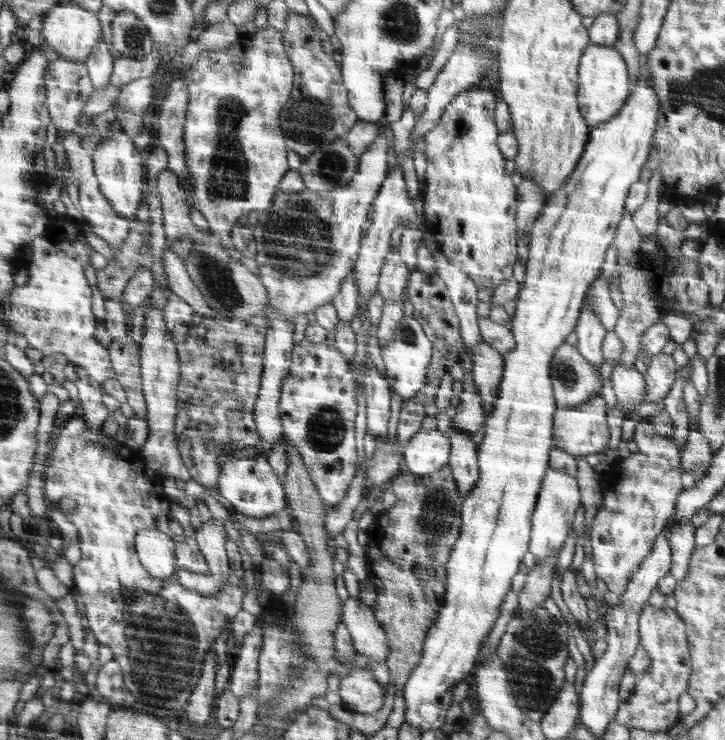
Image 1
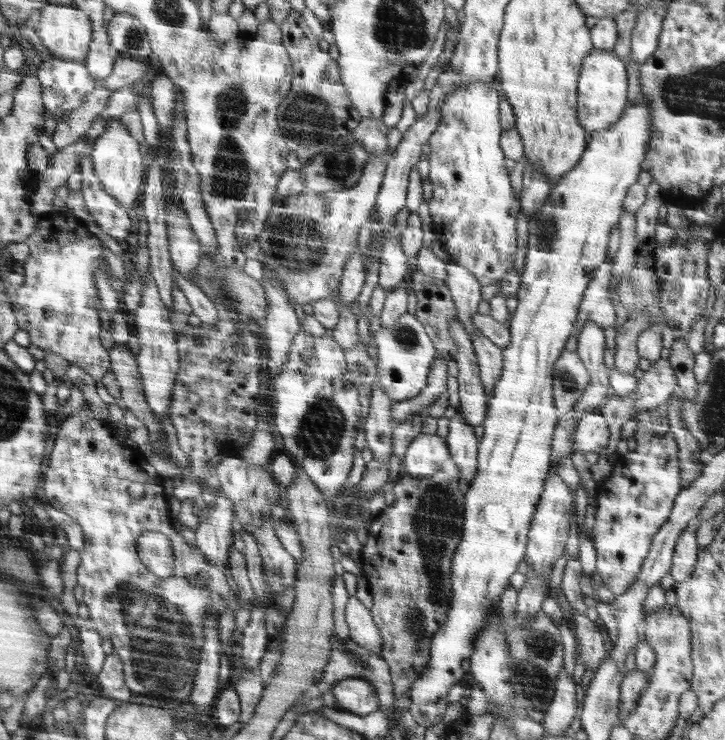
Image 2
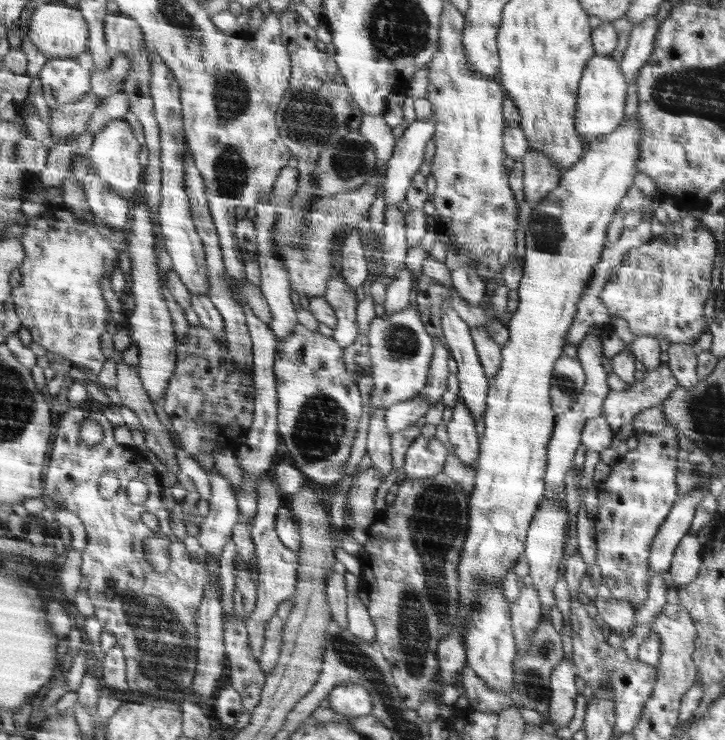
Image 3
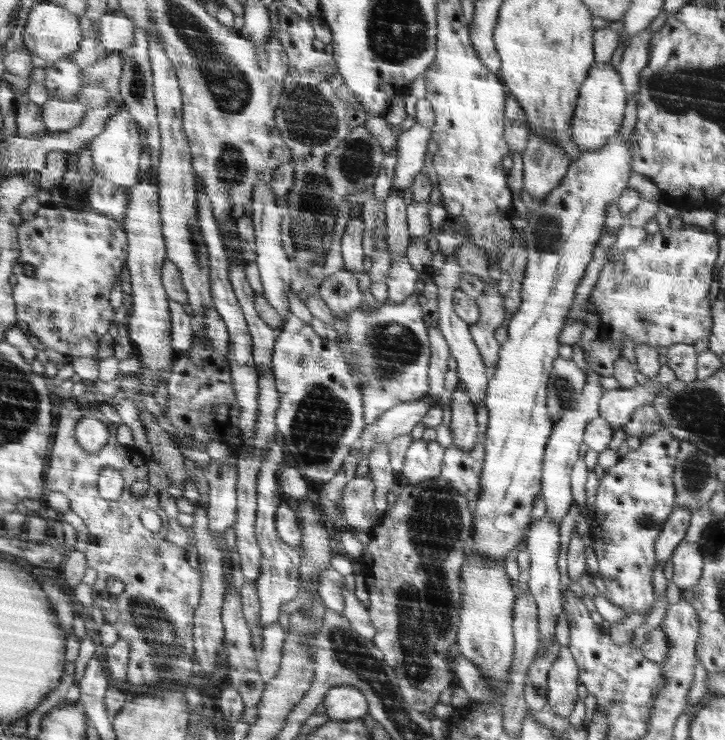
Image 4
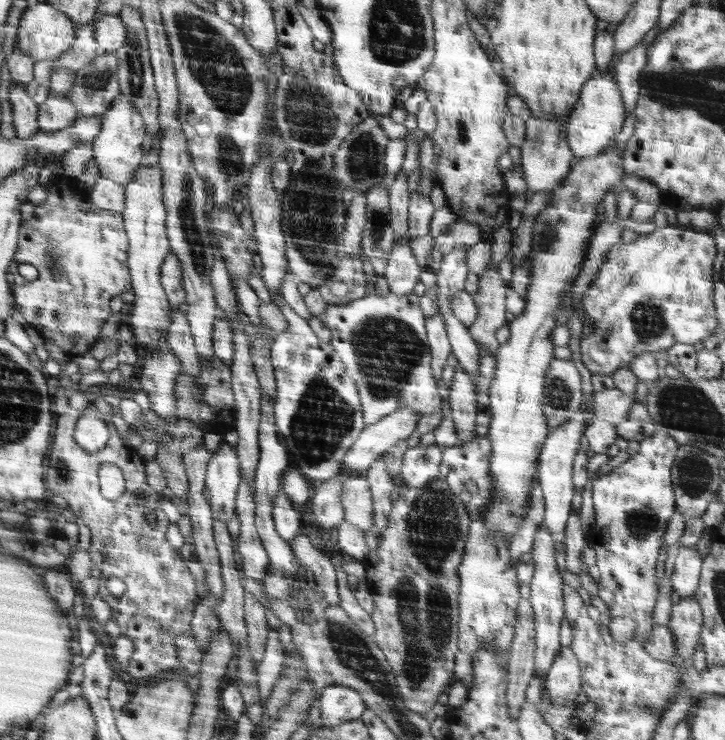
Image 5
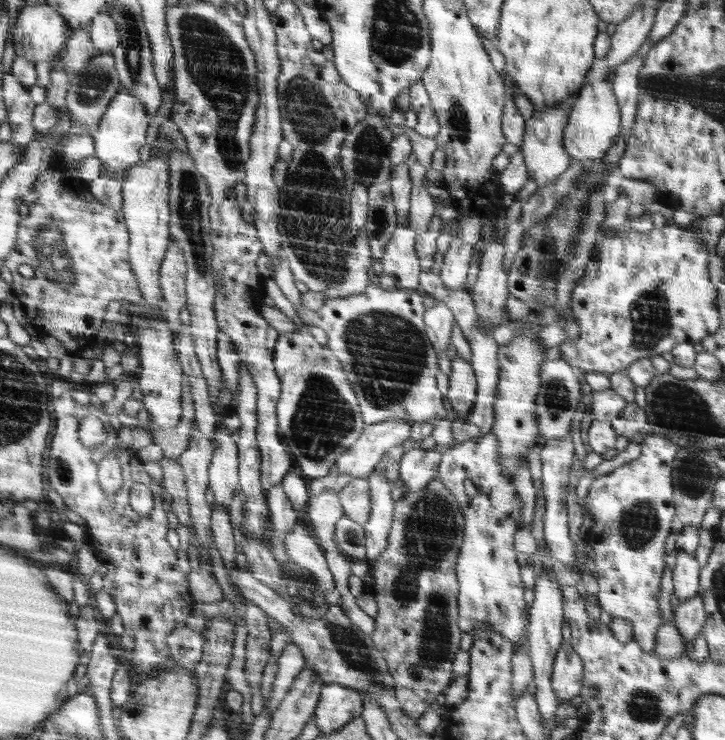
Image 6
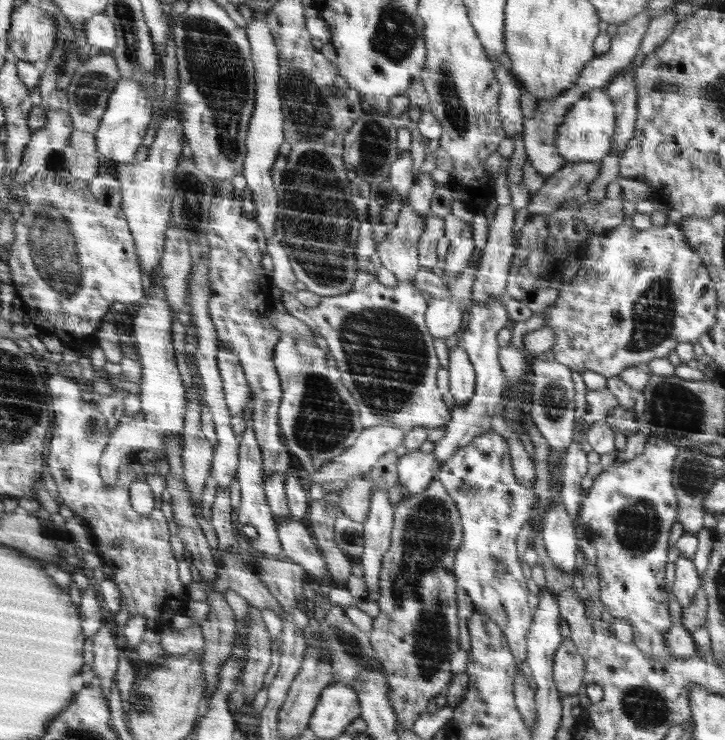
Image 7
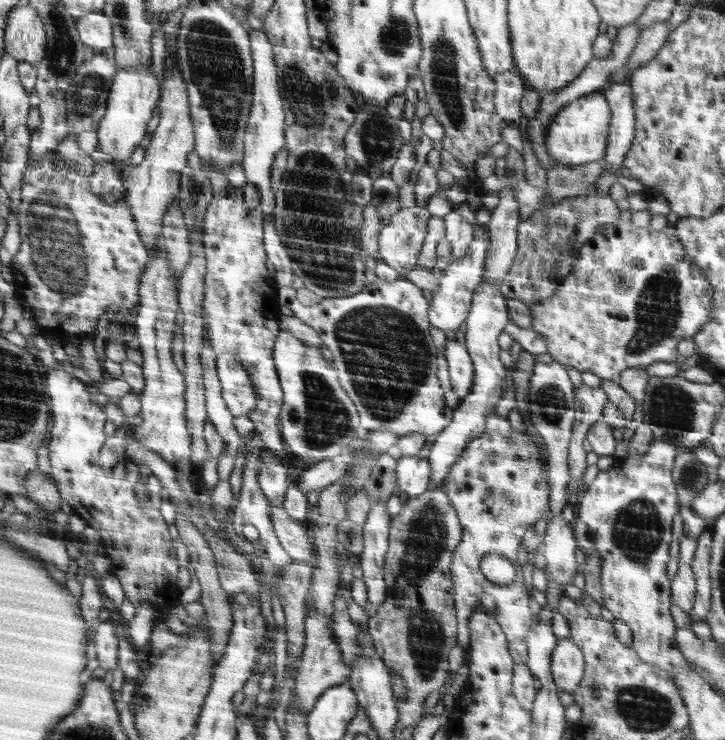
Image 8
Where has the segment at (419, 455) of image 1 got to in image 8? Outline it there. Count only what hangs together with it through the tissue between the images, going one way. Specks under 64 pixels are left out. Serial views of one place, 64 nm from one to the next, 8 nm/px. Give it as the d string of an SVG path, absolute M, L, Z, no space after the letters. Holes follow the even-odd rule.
M402 456L397 460L395 472L397 492L403 498L413 498L429 490L433 469L428 458Z

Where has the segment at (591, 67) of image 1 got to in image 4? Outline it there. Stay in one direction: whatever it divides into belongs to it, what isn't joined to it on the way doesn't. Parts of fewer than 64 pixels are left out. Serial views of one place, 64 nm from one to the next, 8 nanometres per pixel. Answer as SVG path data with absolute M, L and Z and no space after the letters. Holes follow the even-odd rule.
M594 62L589 76L580 84L576 114L571 124L571 140L580 154L602 149L622 126L628 93L616 66L611 62Z

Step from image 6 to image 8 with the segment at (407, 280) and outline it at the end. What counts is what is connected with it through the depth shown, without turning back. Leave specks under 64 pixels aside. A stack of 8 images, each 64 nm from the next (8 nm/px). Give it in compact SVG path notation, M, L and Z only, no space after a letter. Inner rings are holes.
M402 208L379 231L377 257L396 269L400 278L416 267L431 217L427 208Z

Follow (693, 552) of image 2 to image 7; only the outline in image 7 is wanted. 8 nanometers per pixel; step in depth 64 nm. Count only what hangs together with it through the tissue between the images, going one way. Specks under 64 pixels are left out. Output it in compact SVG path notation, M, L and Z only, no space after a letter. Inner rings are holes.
M680 558L675 563L675 580L672 593L680 606L688 608L700 586L700 576L690 558Z

